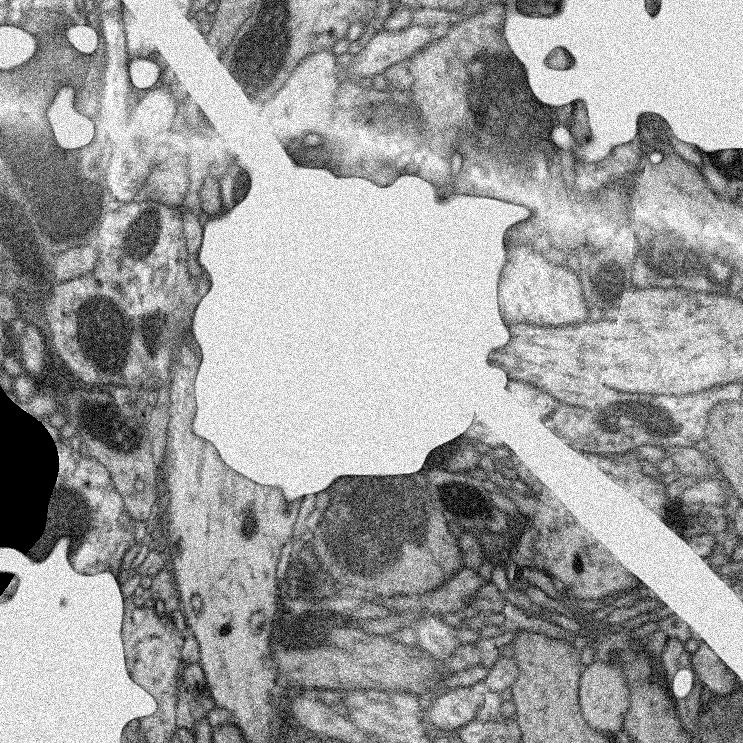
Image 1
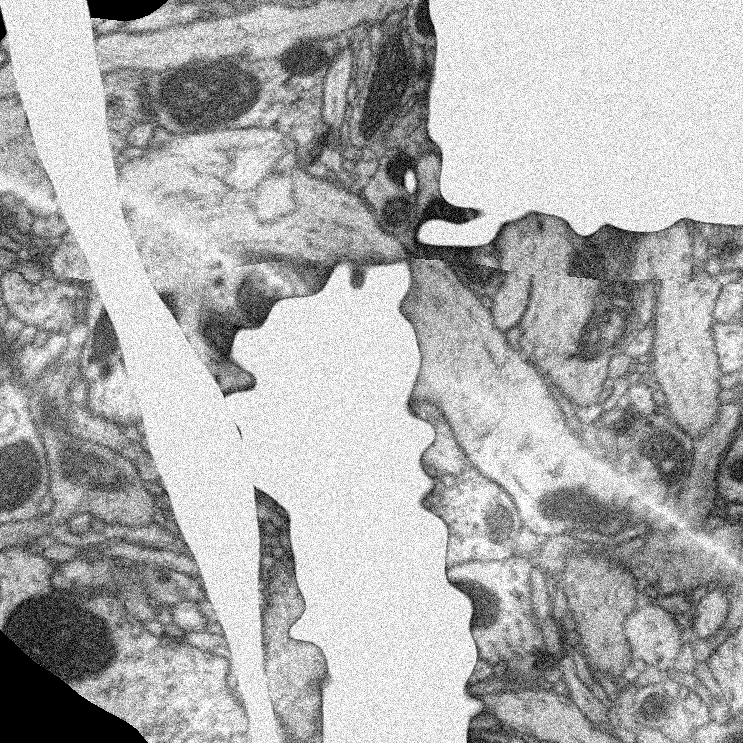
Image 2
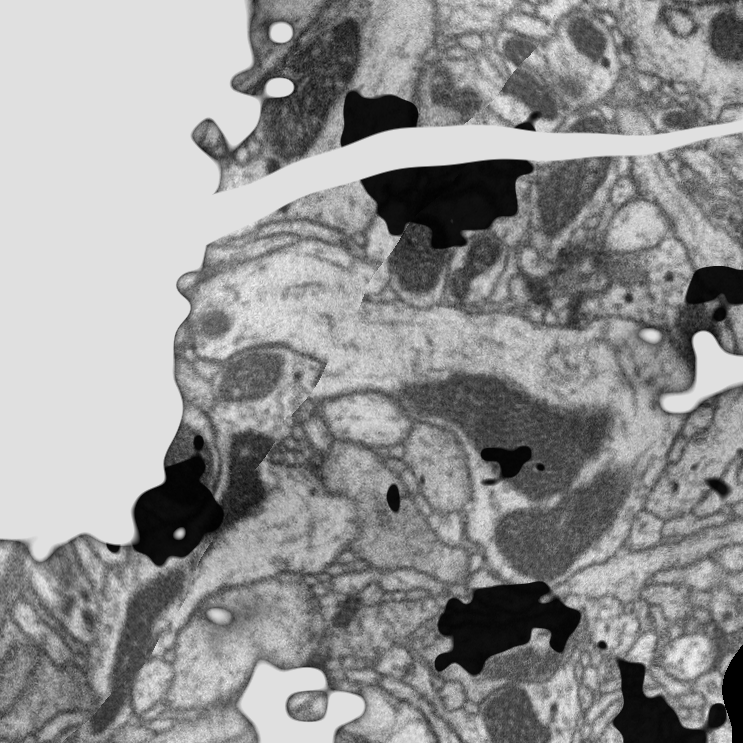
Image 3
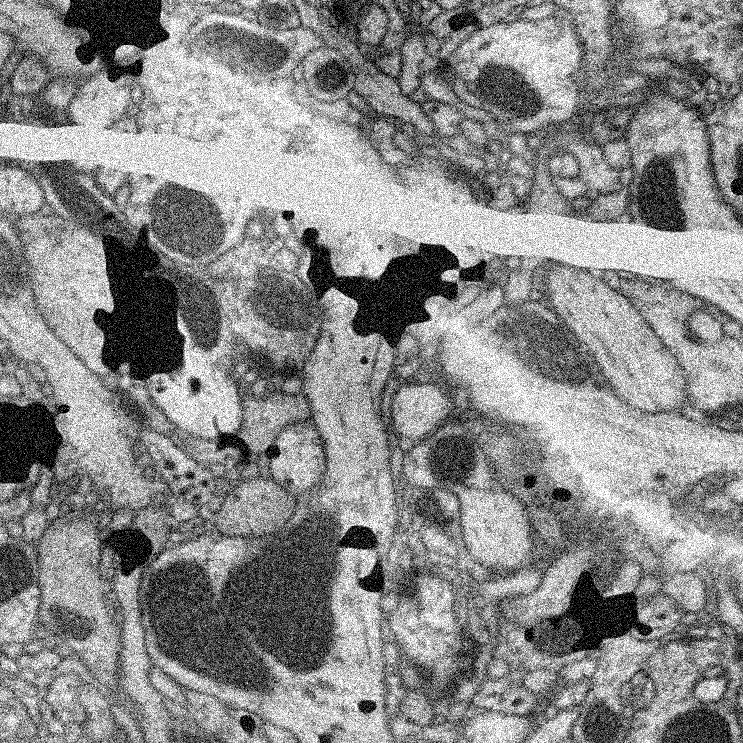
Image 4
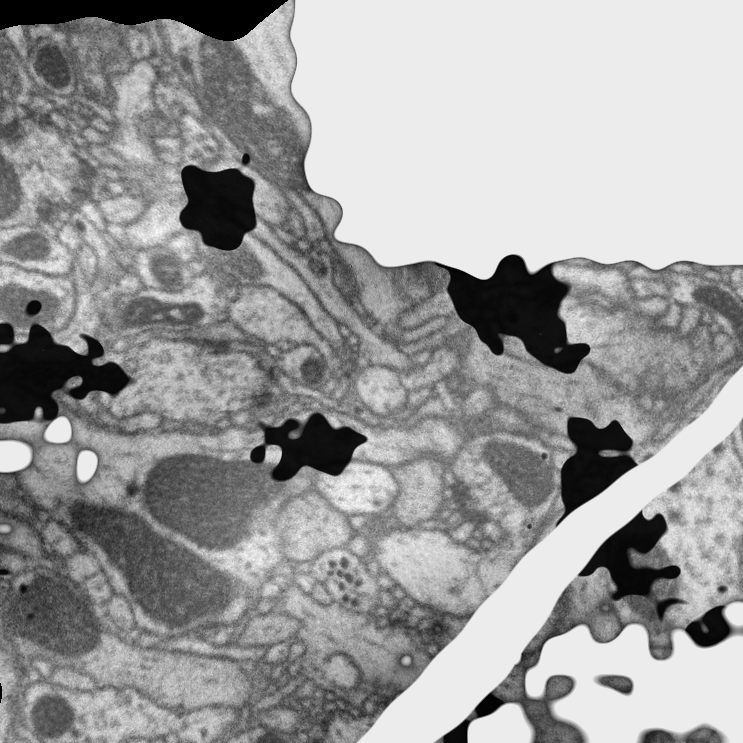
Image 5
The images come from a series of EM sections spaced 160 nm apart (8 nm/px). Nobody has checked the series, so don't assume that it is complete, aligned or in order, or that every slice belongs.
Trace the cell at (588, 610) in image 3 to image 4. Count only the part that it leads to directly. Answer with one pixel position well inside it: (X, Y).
(62, 697)

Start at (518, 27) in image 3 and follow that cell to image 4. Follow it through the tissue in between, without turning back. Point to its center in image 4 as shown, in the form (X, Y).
(598, 725)

